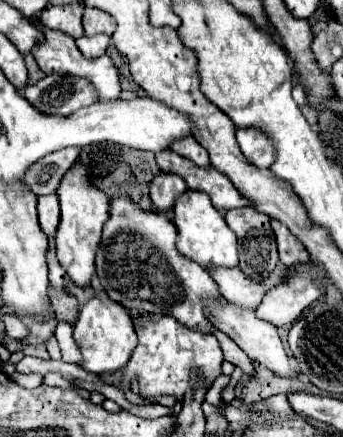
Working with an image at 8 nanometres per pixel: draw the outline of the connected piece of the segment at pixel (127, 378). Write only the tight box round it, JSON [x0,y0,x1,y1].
[120,315,222,403]

